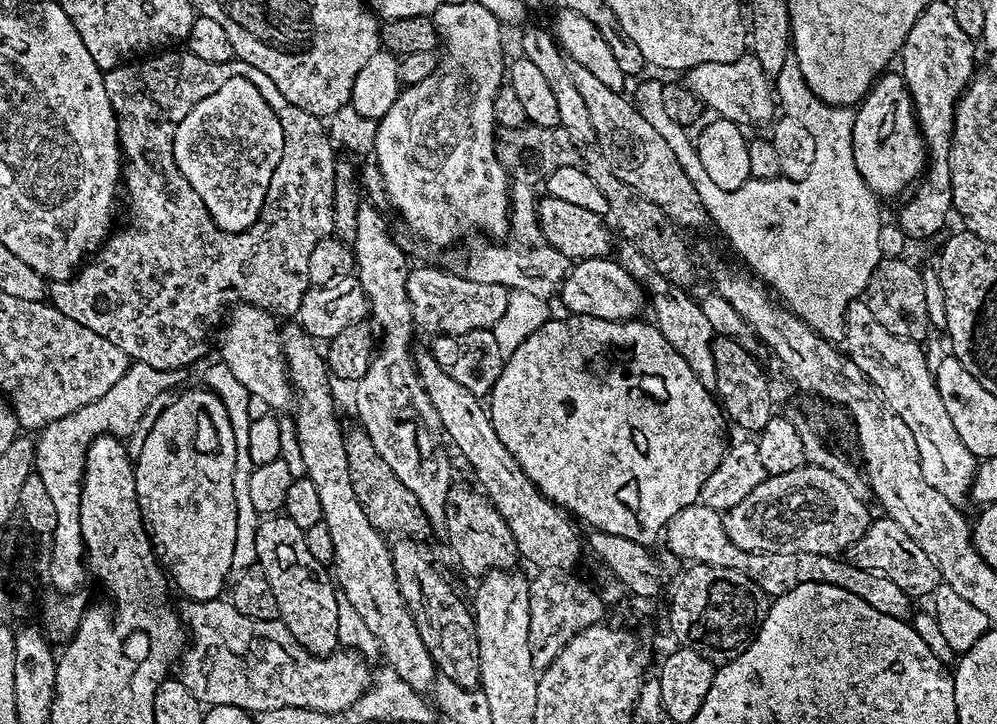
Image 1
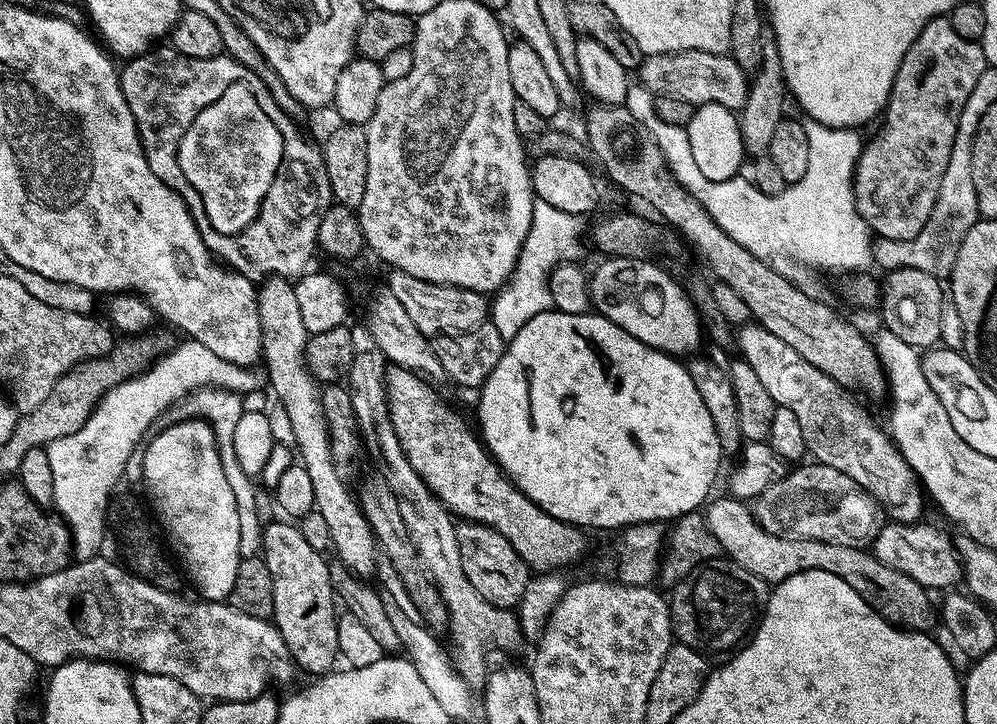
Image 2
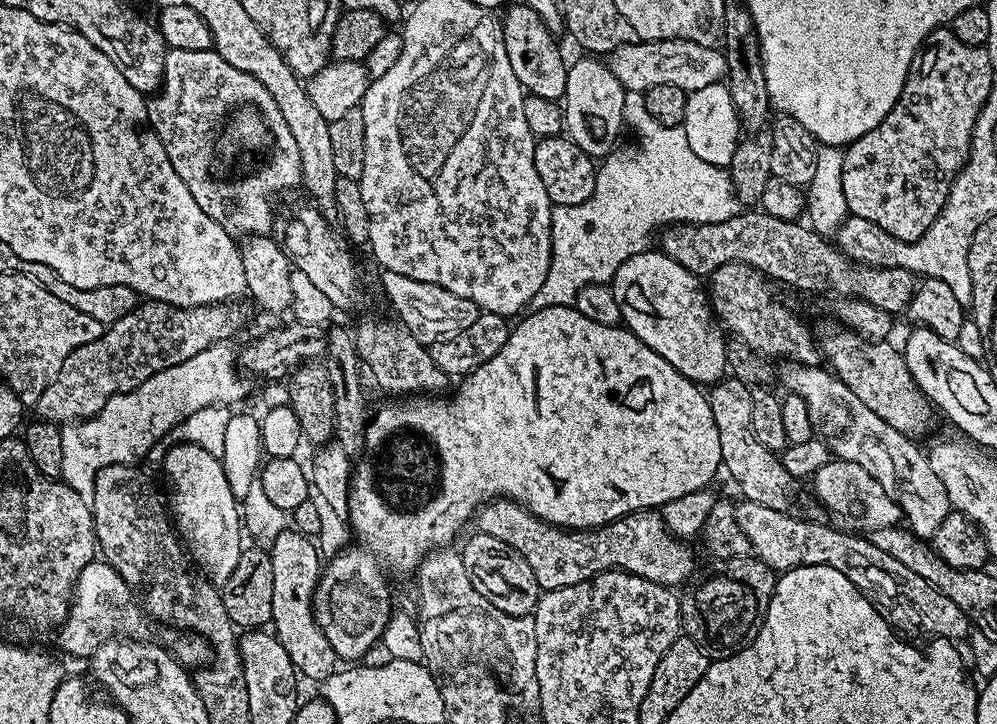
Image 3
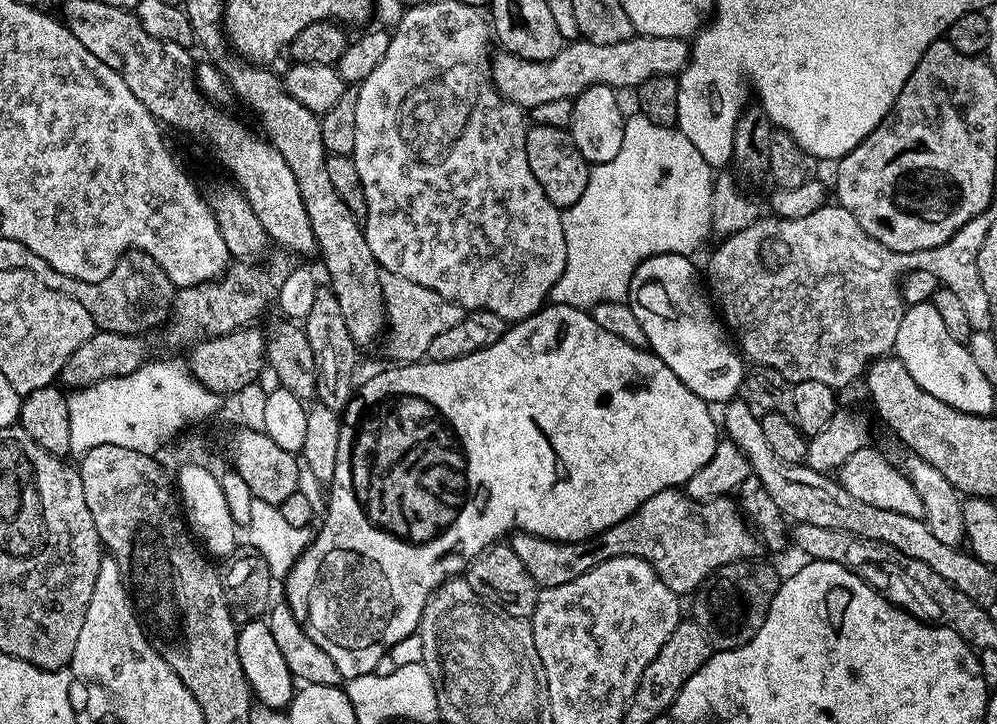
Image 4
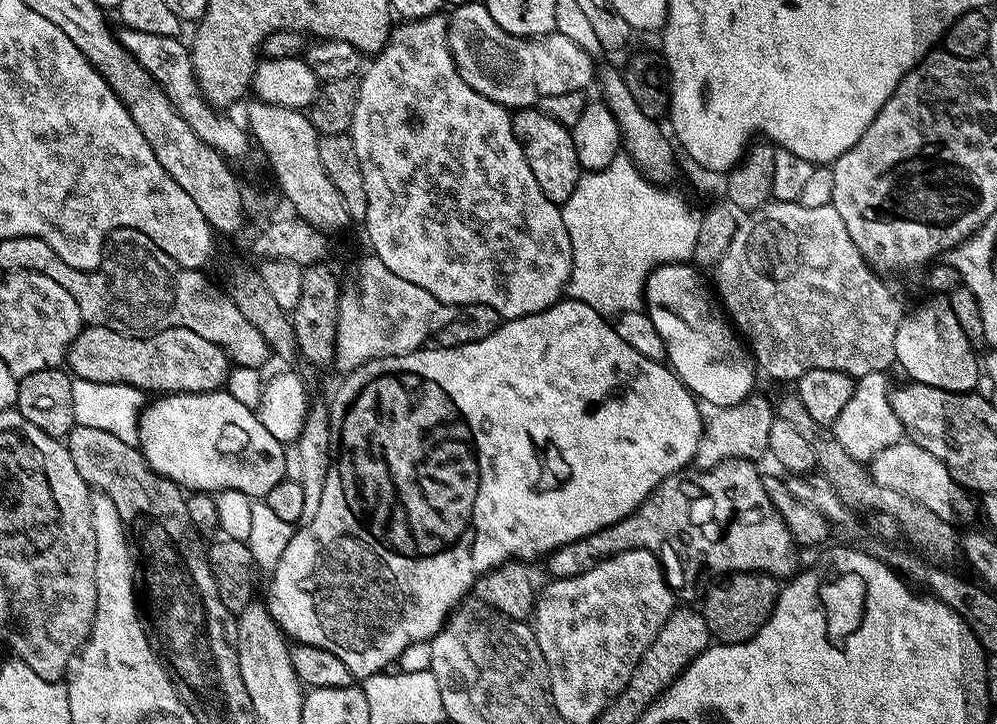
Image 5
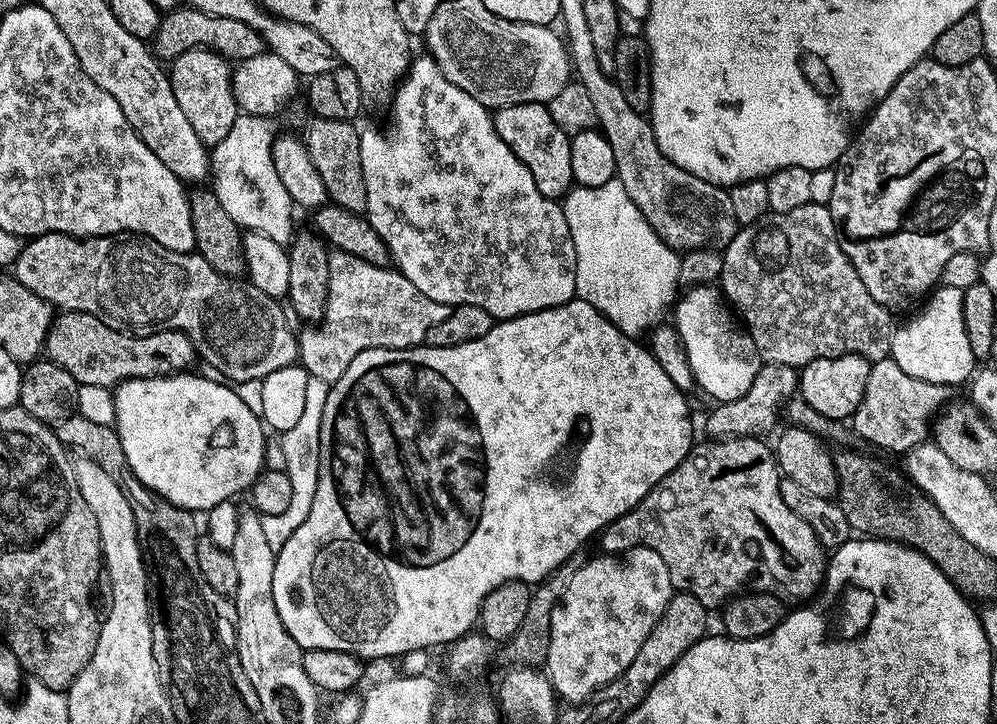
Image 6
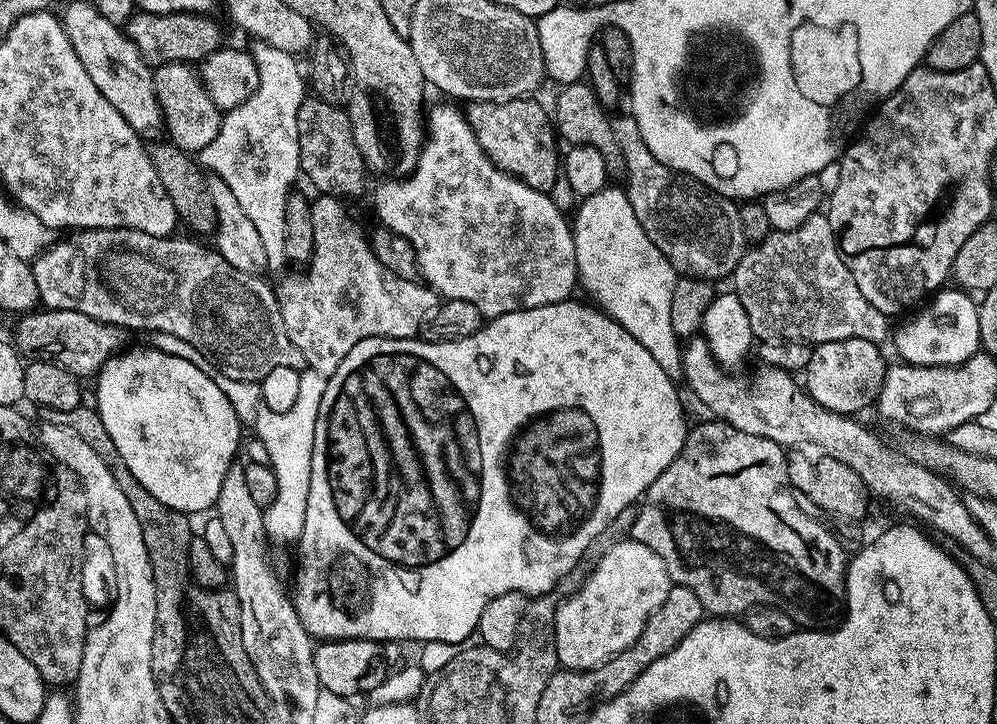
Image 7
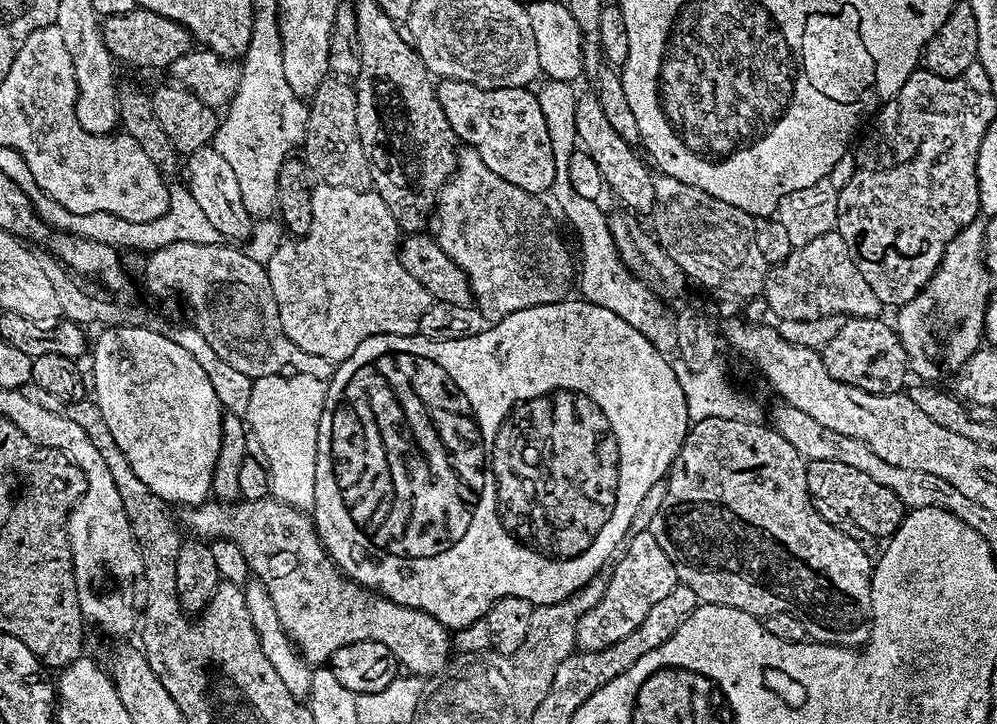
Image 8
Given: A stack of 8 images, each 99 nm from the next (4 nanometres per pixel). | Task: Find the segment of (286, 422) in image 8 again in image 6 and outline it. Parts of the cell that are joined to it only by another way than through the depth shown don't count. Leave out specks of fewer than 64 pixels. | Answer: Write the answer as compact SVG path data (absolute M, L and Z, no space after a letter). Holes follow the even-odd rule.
M309 376L306 382L306 398L303 407L302 418L285 432L279 433L278 441L282 451L286 454L286 466L284 473L290 478L290 506L282 510L282 514L266 515L263 520L272 520L272 532L276 534L276 540L286 540L302 522L306 522L306 516L310 514L310 506L314 506L314 492L318 490L318 470L320 469L320 427L322 426L322 406L326 406L329 384L318 378Z

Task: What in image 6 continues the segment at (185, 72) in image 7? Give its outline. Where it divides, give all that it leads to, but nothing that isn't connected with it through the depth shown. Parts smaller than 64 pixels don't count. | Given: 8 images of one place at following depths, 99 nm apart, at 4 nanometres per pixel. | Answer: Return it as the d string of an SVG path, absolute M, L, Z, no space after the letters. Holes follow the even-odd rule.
M195 48L171 61L170 79L174 98L182 106L182 114L194 126L194 134L206 146L222 142L234 126L238 115L236 99L232 96L232 78L229 61L207 48Z

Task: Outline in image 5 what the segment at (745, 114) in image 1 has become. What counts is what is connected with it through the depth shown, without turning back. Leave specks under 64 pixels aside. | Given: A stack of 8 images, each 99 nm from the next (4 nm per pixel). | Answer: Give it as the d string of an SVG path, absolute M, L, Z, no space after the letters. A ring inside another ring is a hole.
M482 2L458 5L453 10L452 16L447 17L447 22L448 49L452 55L452 61L456 64L456 71L471 88L478 90L478 94L490 98L490 102L501 104L503 108L509 110L530 108L539 105L540 100L550 94L584 92L587 84L591 80L593 83L597 75L597 65L592 65L595 64L594 58L589 52L582 50L582 46L570 42L570 38L566 38L557 31L539 38L510 34L502 30L502 26L494 22L494 18L490 18L490 10L486 10Z

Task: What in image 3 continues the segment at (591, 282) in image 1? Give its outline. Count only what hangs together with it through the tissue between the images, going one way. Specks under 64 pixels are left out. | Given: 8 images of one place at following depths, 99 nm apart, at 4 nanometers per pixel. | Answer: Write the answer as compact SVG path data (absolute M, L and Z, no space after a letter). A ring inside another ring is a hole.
M661 250L640 252L622 262L610 282L618 302L623 327L650 346L674 370L697 386L711 386L725 379L729 371L726 360L726 332L718 323L709 293L701 277L668 257Z

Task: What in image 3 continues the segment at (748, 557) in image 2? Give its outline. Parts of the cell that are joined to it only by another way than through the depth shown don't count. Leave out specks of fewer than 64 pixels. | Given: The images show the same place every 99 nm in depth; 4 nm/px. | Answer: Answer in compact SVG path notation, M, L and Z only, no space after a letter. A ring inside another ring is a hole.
M745 499L735 505L736 527L749 540L751 551L758 559L766 562L766 566L770 566L777 573L783 574L802 566L831 566L833 570L842 570L842 574L846 574L846 578L854 582L859 592L871 594L873 597L889 596L892 600L900 599L901 614L910 623L921 624L929 632L929 637L960 642L964 635L964 639L969 635L968 615L958 606L954 606L954 602L950 602L946 594L930 586L926 578L918 578L914 570L902 566L898 558L890 558L890 554L878 550L878 546L874 546L855 531L839 532L828 524L819 524L816 520L803 520L800 516L792 515Z

